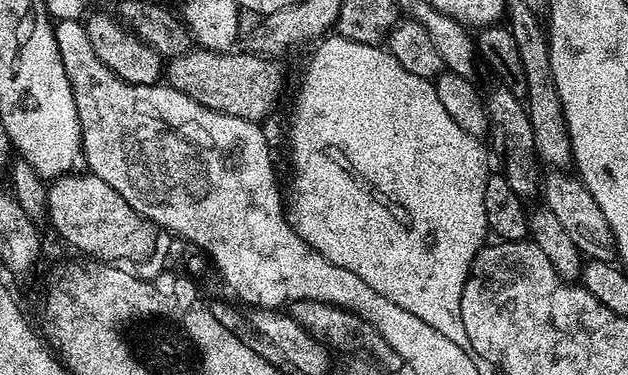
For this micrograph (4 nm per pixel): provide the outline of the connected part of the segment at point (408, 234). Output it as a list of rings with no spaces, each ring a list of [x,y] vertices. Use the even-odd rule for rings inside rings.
[[[328,34],[324,36],[322,42],[315,45],[315,48],[316,53],[312,56],[312,65],[309,66],[308,73],[304,76],[304,89],[301,90],[300,101],[296,104],[296,113],[292,116],[292,200],[290,196],[292,227],[295,228],[296,232],[310,247],[321,252],[330,262],[334,262],[338,266],[343,266],[345,270],[351,270],[352,273],[358,274],[358,278],[362,278],[362,282],[366,282],[366,286],[378,290],[378,294],[382,294],[382,298],[390,298],[390,302],[398,302],[398,306],[402,306],[402,310],[410,310],[410,314],[414,314],[417,318],[422,318],[422,322],[434,326],[434,330],[438,330],[441,334],[446,334],[446,338],[450,338],[450,342],[470,349],[470,338],[466,335],[466,326],[462,324],[460,307],[462,306],[462,292],[468,281],[468,271],[472,269],[472,263],[476,255],[480,253],[480,249],[485,247],[486,239],[484,240],[484,236],[487,237],[489,235],[488,223],[486,222],[486,182],[490,175],[487,150],[480,145],[483,143],[477,137],[471,136],[466,130],[462,130],[462,126],[458,126],[458,122],[454,122],[454,118],[450,118],[450,114],[446,114],[446,109],[438,98],[436,86],[432,80],[422,78],[418,74],[410,74],[410,70],[403,68],[392,57],[392,53],[383,47],[374,44],[359,44],[353,40],[347,40],[346,37],[339,34]]]

